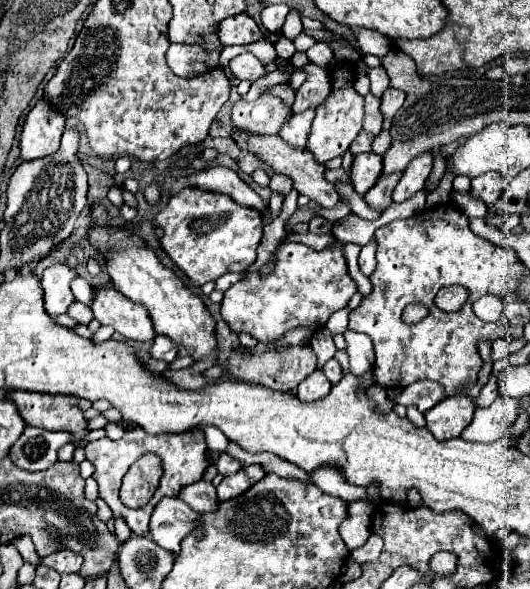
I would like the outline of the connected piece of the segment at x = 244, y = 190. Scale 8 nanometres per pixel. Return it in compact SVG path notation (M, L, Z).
M208 168L208 170L200 170L188 178L176 178L176 180L166 180L166 188L176 194L186 186L198 186L198 188L206 188L212 192L222 192L226 196L230 196L232 200L236 200L242 206L254 208L258 212L266 210L266 204L262 202L262 198L248 186L244 184L236 172L228 170L228 168Z

